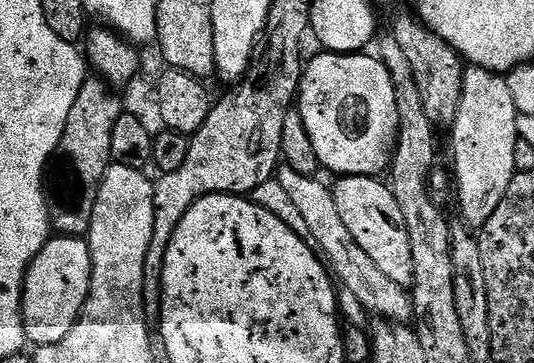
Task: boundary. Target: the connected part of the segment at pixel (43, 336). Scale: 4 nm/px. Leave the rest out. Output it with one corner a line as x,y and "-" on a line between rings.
55,235
26,267
22,283
22,325
31,345
55,344
76,326
90,293
92,254
89,243
80,236

